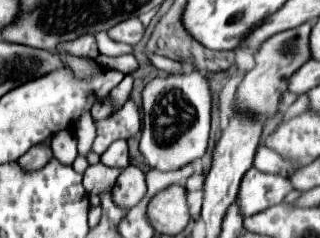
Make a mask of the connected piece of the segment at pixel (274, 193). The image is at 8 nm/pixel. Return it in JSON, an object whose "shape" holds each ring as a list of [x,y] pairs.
{"shape":[[[252,167],[242,179],[238,205],[242,215],[248,217],[282,203],[290,191],[294,191],[294,185],[286,175],[262,173]]]}

